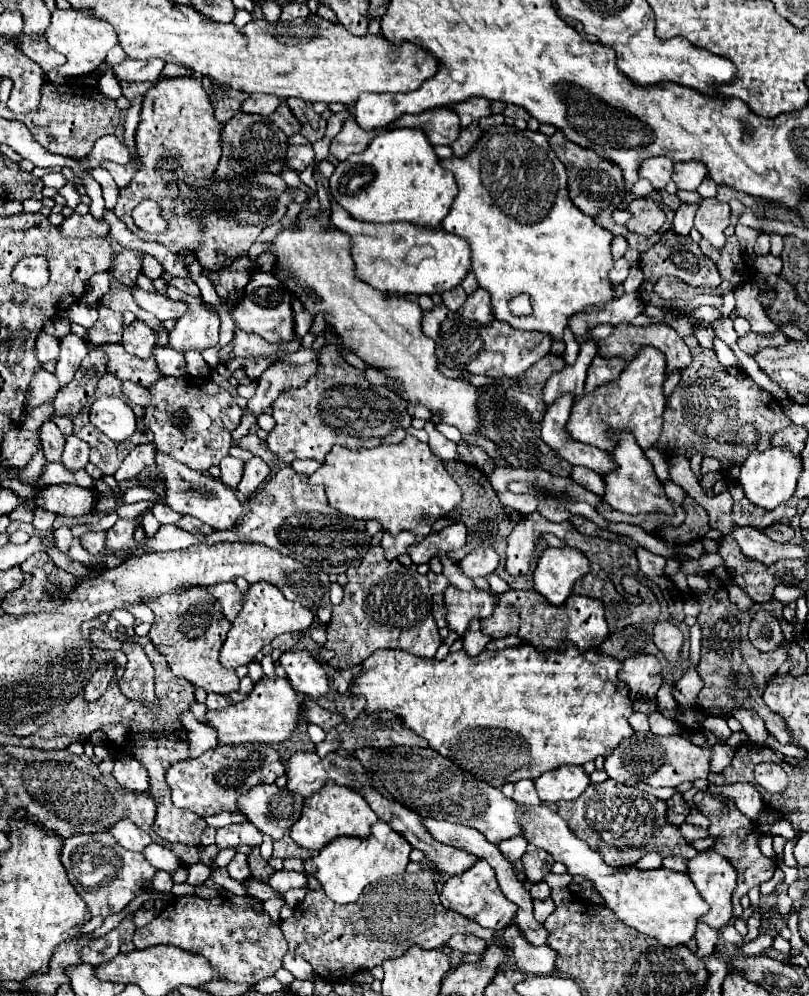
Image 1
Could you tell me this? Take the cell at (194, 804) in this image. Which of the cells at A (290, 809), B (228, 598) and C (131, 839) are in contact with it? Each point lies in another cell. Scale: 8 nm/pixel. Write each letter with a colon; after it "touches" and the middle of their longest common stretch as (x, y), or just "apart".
A: touches (249, 789)
B: apart
C: apart

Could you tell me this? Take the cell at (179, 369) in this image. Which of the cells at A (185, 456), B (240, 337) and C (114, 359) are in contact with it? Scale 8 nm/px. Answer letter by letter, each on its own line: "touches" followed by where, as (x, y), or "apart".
A: touches (174, 376)
B: apart
C: touches (157, 365)

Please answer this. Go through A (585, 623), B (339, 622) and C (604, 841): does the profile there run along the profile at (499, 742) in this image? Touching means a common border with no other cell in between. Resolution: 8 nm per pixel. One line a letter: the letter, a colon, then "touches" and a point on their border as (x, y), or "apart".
A: touches (538, 649)
B: touches (397, 649)
C: apart

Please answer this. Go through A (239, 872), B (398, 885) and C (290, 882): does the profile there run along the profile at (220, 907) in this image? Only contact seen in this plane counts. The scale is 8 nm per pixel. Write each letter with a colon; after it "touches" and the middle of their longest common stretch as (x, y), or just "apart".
A: apart
B: touches (283, 936)
C: apart

